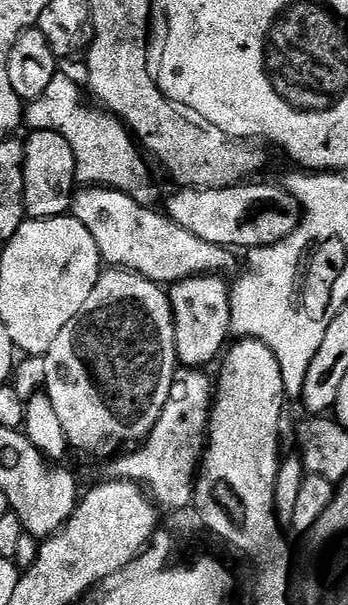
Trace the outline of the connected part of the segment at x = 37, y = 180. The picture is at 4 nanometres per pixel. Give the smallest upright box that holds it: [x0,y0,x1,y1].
[23,131,77,219]

